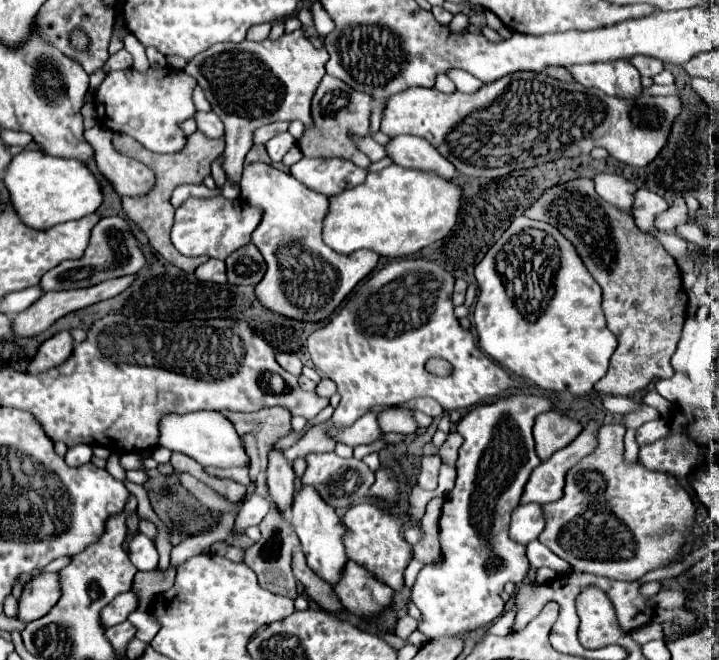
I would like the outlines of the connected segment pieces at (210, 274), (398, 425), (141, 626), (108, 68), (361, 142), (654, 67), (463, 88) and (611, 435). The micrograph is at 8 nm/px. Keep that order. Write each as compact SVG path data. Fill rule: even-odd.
M208 260L204 264L200 264L196 268L196 278L202 282L216 282L216 284L224 284L226 282L226 266L222 260Z
M388 408L380 414L380 426L384 432L402 432L402 434L416 434L418 422L410 408Z
M136 610L128 616L127 620L138 629L136 636L138 636L140 640L144 640L146 644L152 641L152 638L146 638L146 634L152 634L152 636L154 636L160 629L160 624L158 624L148 612L138 612L138 610Z
M122 48L120 52L116 52L114 56L110 56L108 58L108 62L104 64L104 72L106 74L110 74L110 72L114 72L114 70L126 70L126 68L132 68L132 56Z
M372 136L358 138L356 142L358 142L358 148L360 148L368 158L370 158L370 162L378 162L378 160L382 160L382 158L386 156L384 146L380 146L378 142L374 142L374 138L372 138Z
M640 54L638 58L632 58L632 64L638 68L638 72L640 72L642 76L650 76L650 78L664 70L664 64L658 62L658 58L646 58L646 56L642 56L642 54Z
M450 70L450 76L448 78L456 84L456 90L458 92L466 92L466 94L476 92L476 90L480 90L484 86L484 82L480 82L478 78L474 78L472 74L466 74L462 70Z
M620 424L600 428L598 448L568 470L562 498L542 504L546 528L538 540L578 572L590 572L612 580L638 580L646 572L664 568L678 558L692 534L696 506L674 476L646 470L638 462L632 466L624 464L624 432L626 428Z

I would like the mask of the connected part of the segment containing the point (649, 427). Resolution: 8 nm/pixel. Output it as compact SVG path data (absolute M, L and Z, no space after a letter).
M658 418L648 422L648 424L642 424L636 430L636 442L638 442L638 446L646 446L646 444L656 442L658 438L668 436L668 432L670 432L668 421L664 418Z

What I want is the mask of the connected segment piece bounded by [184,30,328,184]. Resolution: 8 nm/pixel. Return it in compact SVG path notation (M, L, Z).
M296 30L292 34L282 34L274 42L244 40L238 44L214 44L186 64L186 74L196 78L212 112L224 122L226 148L222 152L222 168L230 182L240 184L244 156L252 148L252 132L256 128L278 120L300 120L304 126L312 124L310 100L326 74L326 62L328 52L324 48L314 48L302 30Z

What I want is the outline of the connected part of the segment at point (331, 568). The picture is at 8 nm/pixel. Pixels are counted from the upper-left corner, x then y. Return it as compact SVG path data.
M300 486L300 490L296 490L292 506L290 506L290 522L300 538L302 544L302 552L308 560L308 566L326 582L336 584L340 580L340 572L342 566L346 564L346 552L342 546L342 534L344 534L344 524L340 522L338 514L334 512L334 508L328 502L322 502L322 498L318 498L318 492L312 486Z

